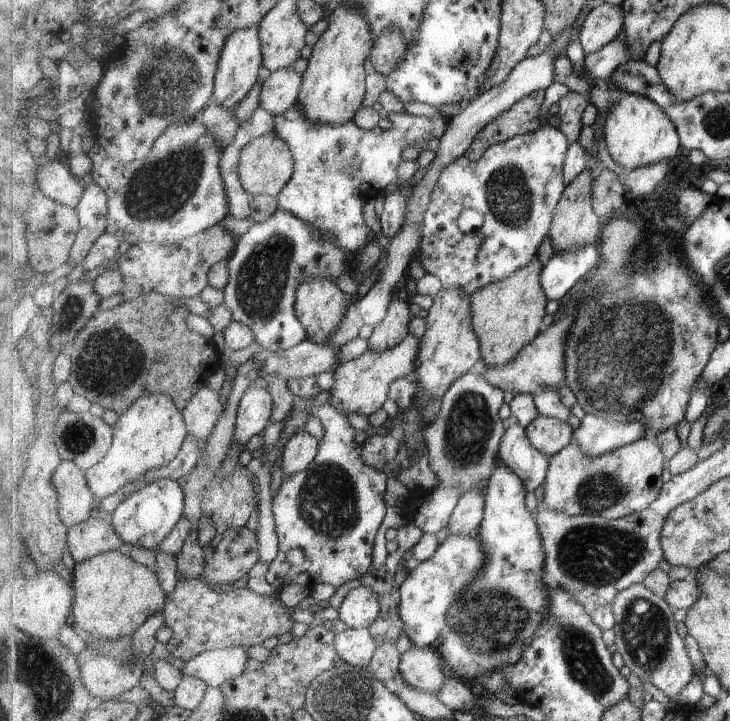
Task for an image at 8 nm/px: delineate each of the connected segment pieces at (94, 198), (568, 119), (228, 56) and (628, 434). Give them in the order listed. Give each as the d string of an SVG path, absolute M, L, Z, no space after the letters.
M91 182L76 210L80 229L68 262L72 267L82 266L95 241L107 230L108 194L97 183Z
M569 90L564 97L560 97L558 101L557 113L560 117L560 129L567 136L569 144L575 144L581 136L583 130L583 113L589 106L588 98L577 90Z
M260 25L246 29L237 29L225 43L214 86L213 100L223 108L235 110L236 106L248 96L252 88L264 74Z
M586 415L574 430L574 442L593 458L613 452L642 439L646 426L640 422L623 423L593 415Z

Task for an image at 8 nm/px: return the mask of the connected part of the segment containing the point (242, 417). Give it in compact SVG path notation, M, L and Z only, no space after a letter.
M249 388L243 395L233 437L233 443L239 445L238 448L244 449L253 436L263 434L271 423L273 407L273 395L267 388Z

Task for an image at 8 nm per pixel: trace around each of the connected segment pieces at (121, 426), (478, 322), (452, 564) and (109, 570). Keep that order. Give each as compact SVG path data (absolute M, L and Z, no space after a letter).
M163 393L151 394L151 396L136 400L131 408L121 414L120 419L113 426L113 432L114 441L106 457L86 471L89 488L99 500L115 494L119 488L131 484L132 481L140 480L150 471L166 467L179 456L183 441L185 437L189 436L184 414L177 408L174 400Z
M535 257L529 266L518 270L513 276L470 295L472 327L480 339L482 361L486 367L508 365L542 332L546 306L550 301L541 284L543 267L539 258Z
M449 534L429 560L418 564L410 572L396 595L404 632L412 645L421 648L436 647L442 630L448 623L449 608L462 596L463 589L474 581L486 562L486 554L477 534L475 537Z
M109 551L76 563L72 584L75 590L72 623L86 632L106 639L131 637L154 614L163 613L168 601L158 574L119 551Z

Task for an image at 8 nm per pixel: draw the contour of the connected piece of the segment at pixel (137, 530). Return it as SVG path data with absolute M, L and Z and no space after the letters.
M159 479L127 497L112 513L112 524L117 534L135 547L157 552L161 543L172 533L173 527L184 517L184 487L176 481Z

